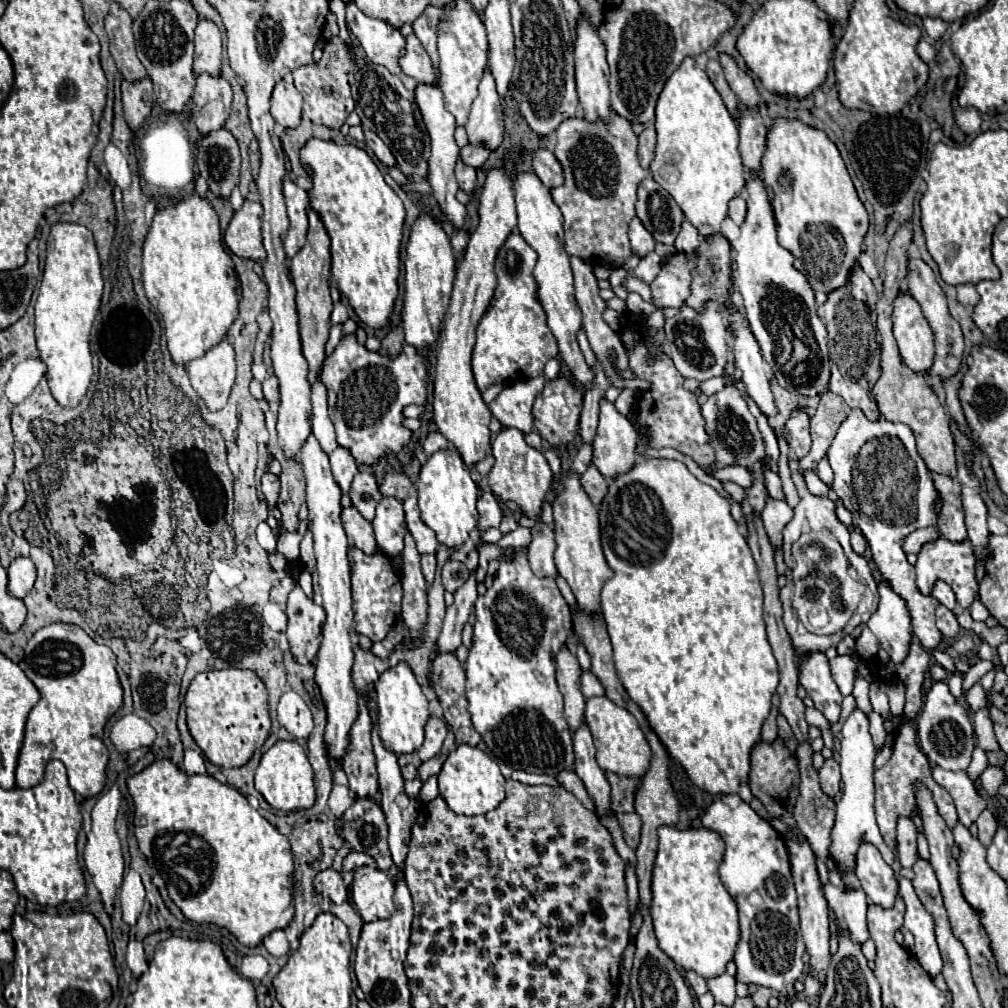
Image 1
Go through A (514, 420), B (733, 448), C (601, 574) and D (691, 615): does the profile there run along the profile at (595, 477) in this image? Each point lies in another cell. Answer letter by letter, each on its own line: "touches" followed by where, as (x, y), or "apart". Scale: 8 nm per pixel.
A: apart
B: apart
C: touches (586, 492)
D: touches (606, 493)

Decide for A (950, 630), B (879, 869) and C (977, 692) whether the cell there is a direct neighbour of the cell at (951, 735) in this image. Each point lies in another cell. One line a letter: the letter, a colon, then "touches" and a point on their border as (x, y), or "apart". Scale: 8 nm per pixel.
A: apart
B: apart
C: touches (967, 705)

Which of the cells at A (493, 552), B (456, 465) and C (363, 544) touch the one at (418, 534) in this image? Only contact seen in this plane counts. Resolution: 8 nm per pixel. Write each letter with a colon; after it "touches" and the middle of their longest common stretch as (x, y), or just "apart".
A: apart
B: touches (422, 520)
C: apart

